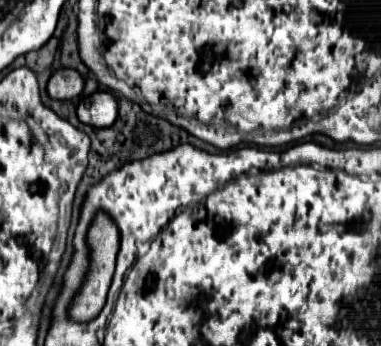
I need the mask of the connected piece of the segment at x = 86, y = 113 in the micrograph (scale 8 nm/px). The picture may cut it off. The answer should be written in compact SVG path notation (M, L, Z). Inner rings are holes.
M98 90L78 104L78 120L82 124L90 124L96 128L108 128L118 118L118 100L106 92Z

